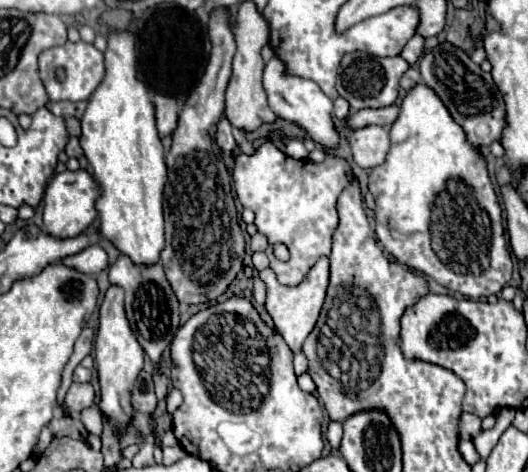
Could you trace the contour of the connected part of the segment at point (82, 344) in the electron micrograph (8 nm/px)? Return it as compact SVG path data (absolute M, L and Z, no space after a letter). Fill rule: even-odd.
M83 329L83 333L79 335L79 339L77 339L77 343L75 343L75 351L73 351L73 355L71 355L69 363L67 363L67 365L65 365L65 369L63 369L61 387L59 387L59 393L57 393L57 401L59 401L59 403L61 403L63 395L67 393L69 385L71 385L73 369L81 363L81 359L83 359L85 355L89 355L89 353L91 353L91 347L93 347L93 337L95 337L93 329Z

